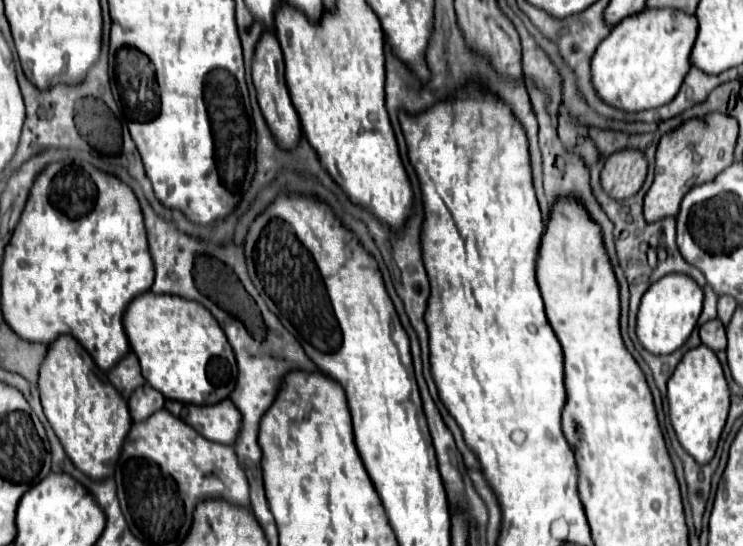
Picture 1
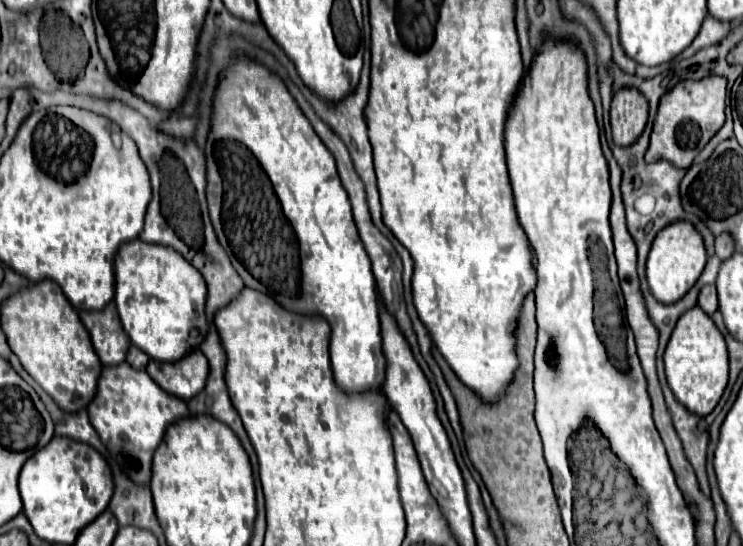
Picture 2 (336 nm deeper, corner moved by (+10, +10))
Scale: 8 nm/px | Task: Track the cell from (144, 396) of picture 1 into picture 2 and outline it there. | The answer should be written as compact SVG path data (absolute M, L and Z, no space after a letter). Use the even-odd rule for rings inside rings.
M131 346L129 352L127 352L127 362L137 370L145 370L145 366L149 362L149 356L145 356L141 350L137 350L137 346Z

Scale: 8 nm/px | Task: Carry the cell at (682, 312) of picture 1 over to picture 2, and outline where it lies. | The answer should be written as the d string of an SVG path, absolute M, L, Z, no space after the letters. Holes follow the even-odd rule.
M675 220L673 224L669 224L669 228L661 230L655 236L649 258L647 258L647 280L649 280L653 296L659 302L663 302L663 304L677 302L697 282L697 278L701 276L705 262L707 262L707 252L705 252L703 244L705 242L703 242L701 234L687 220Z

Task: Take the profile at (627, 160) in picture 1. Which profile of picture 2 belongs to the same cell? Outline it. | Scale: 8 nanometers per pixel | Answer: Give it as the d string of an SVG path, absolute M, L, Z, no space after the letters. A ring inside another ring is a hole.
M621 88L613 94L611 102L611 128L619 146L631 144L647 124L649 104L637 88Z

